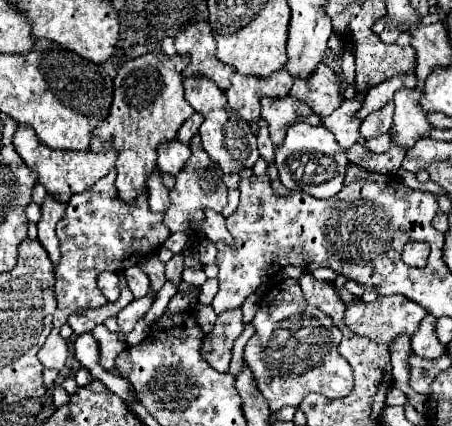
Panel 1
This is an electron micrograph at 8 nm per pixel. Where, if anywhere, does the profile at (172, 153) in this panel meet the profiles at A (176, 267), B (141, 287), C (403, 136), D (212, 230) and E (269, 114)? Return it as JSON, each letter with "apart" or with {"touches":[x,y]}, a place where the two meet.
{"A":"apart","B":"apart","C":"apart","D":"apart","E":"apart"}

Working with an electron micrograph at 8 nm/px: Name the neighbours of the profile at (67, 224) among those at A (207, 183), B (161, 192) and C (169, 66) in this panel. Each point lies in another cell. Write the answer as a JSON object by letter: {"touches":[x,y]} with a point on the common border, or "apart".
{"A":{"touches":[165,224]},"B":{"touches":[150,208]},"C":{"touches":[117,193]}}

